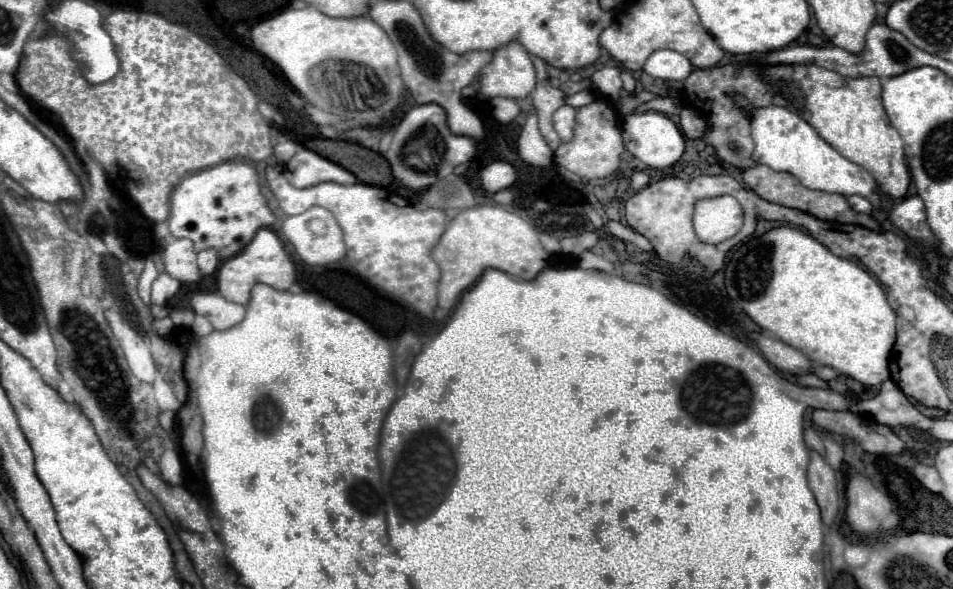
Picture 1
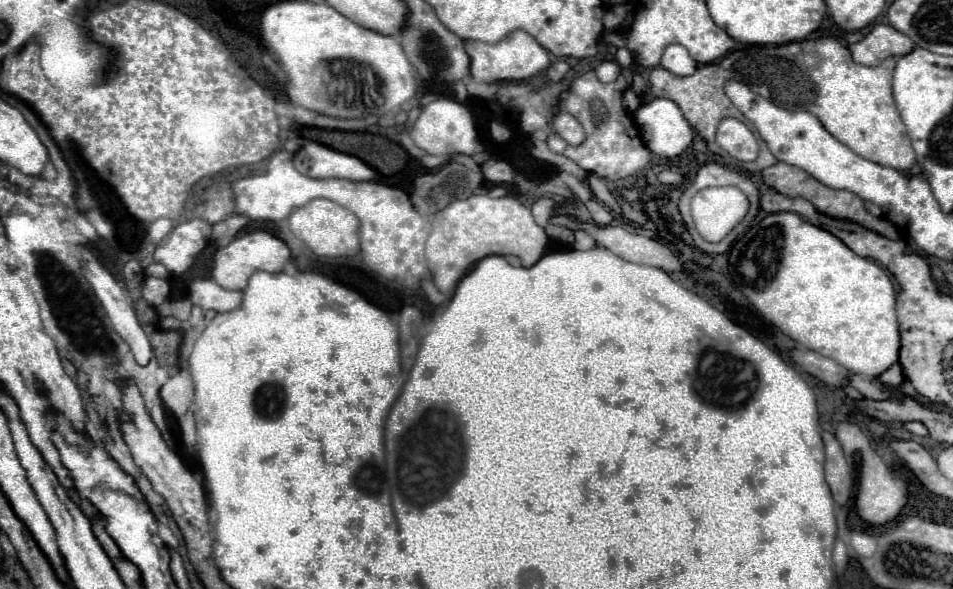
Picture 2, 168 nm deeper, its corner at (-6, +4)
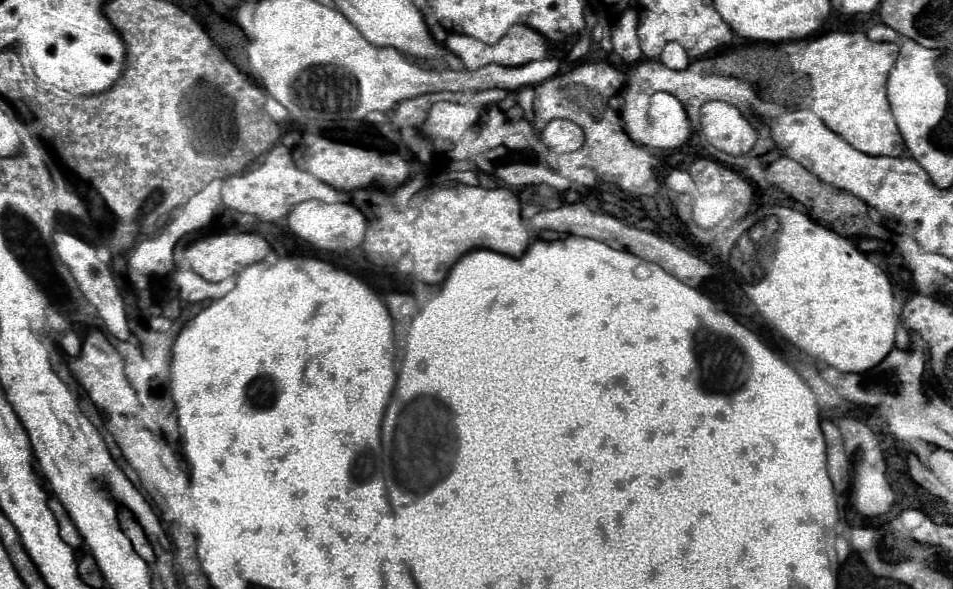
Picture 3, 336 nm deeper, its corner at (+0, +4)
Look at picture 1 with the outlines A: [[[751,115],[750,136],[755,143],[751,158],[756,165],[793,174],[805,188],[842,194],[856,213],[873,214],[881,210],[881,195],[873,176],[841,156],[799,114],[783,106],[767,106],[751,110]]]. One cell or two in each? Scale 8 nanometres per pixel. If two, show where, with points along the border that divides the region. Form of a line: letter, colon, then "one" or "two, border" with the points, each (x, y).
A: two, border (846, 197), (851, 194), (862, 195), (875, 209)

